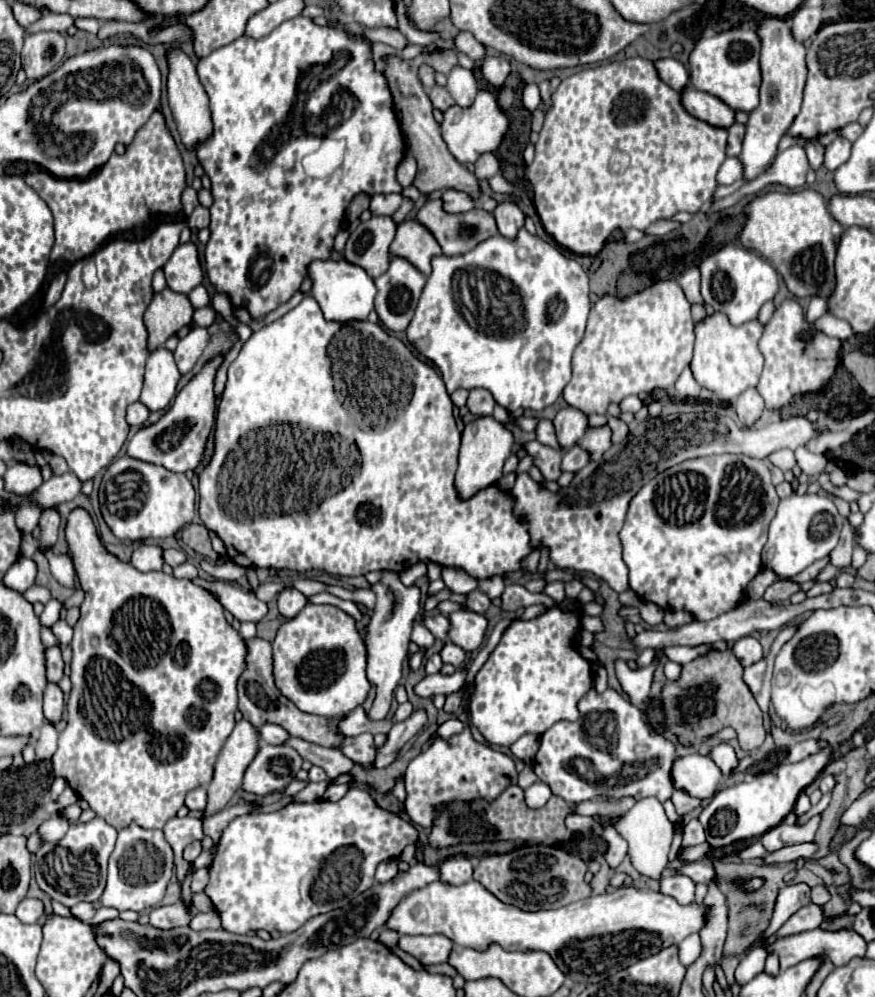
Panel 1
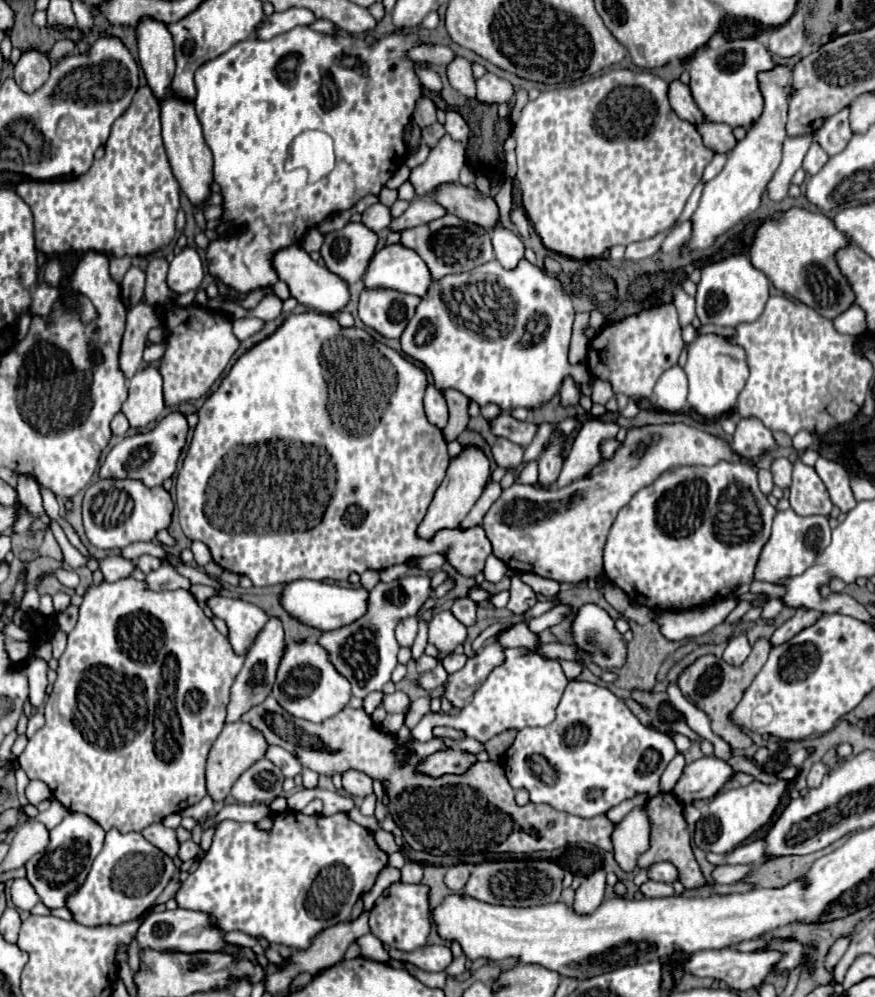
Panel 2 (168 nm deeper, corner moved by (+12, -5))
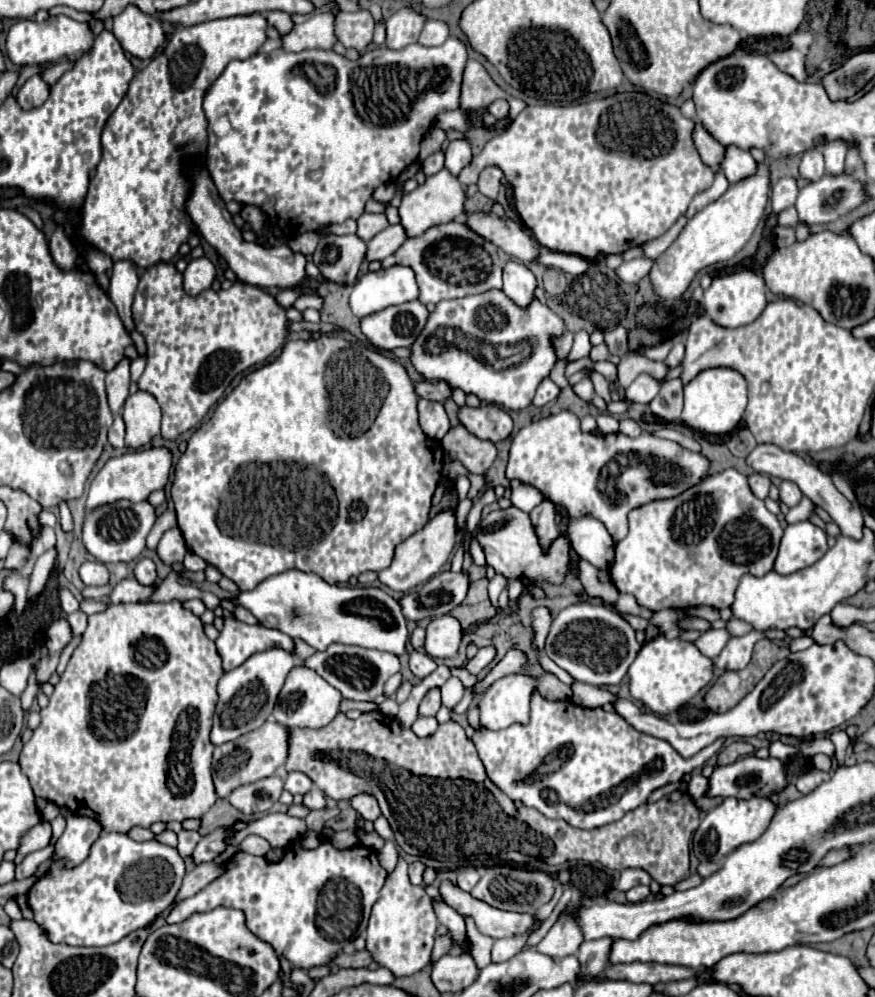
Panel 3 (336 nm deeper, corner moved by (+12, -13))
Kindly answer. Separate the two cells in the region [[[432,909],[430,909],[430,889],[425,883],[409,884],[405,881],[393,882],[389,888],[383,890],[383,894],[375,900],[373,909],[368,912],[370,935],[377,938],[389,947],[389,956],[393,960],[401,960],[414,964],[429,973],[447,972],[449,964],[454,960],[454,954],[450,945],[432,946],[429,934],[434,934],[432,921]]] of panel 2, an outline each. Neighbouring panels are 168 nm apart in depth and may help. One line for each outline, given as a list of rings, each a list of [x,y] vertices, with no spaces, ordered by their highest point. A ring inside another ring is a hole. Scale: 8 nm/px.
[[[405,881],[393,882],[389,888],[383,890],[383,894],[375,900],[373,909],[368,912],[370,935],[386,944],[389,949],[411,953],[419,948],[424,948],[430,943],[429,934],[434,934],[432,921],[432,909],[430,909],[430,889],[425,883],[409,884]]]
[[[433,943],[425,945],[424,948],[419,948],[417,951],[406,953],[394,949],[390,949],[389,956],[393,960],[401,960],[414,964],[416,968],[421,968],[429,973],[444,973],[447,972],[449,964],[454,960],[454,954],[450,945],[443,943],[445,946],[432,946]]]

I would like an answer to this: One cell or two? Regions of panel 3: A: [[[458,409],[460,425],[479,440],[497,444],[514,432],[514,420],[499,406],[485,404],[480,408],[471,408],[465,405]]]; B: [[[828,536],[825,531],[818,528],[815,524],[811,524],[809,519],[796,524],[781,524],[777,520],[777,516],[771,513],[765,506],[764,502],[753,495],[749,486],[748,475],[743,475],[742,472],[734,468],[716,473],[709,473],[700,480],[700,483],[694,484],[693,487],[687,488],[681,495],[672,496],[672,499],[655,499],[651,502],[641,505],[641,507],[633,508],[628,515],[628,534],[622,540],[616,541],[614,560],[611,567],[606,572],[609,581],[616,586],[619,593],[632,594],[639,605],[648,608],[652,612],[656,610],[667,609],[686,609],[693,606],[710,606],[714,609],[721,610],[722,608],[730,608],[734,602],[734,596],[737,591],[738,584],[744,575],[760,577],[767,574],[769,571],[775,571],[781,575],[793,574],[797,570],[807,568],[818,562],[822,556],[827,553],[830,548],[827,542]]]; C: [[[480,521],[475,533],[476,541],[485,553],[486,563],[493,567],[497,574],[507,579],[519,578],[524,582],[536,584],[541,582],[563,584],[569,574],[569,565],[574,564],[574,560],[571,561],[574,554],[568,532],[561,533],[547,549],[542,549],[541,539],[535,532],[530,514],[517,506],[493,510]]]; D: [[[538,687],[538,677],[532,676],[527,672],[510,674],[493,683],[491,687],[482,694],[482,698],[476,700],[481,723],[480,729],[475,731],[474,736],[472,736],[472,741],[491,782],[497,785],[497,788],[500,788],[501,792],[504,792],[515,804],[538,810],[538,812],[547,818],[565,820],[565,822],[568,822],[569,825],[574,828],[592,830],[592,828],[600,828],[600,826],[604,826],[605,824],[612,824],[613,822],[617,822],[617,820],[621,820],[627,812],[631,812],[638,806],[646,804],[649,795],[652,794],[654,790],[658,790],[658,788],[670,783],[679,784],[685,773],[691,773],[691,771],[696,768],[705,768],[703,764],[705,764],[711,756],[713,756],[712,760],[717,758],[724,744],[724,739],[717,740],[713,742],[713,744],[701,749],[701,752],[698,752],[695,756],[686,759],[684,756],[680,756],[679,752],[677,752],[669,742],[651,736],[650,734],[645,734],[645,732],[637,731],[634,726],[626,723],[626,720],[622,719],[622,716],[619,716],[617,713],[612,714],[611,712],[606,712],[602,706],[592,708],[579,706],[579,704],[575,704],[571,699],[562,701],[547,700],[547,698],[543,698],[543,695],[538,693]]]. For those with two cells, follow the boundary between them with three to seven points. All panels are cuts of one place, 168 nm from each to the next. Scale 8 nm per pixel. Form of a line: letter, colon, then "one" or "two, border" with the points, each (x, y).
A: one
B: two, border (783, 525), (783, 532), (779, 540), (772, 570)
C: one
D: two, border (538, 693), (529, 700), (527, 723), (512, 723), (497, 730), (480, 727)

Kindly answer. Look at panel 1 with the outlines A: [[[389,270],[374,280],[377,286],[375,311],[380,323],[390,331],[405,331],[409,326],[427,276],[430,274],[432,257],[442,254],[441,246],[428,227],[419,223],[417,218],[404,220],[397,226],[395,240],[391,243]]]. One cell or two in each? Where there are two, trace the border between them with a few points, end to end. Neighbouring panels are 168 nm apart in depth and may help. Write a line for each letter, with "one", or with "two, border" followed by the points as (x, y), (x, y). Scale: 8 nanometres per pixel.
A: two, border (392, 256), (404, 256), (426, 276)

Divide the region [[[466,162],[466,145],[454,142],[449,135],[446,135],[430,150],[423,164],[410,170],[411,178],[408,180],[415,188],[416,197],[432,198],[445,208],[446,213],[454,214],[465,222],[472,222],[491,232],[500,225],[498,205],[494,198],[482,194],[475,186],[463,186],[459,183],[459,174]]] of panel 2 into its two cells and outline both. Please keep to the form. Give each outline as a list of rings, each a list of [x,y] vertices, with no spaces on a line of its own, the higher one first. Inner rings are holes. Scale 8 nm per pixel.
[[[449,135],[444,136],[430,150],[427,160],[410,170],[408,180],[415,188],[415,196],[432,198],[445,184],[458,184],[466,162],[466,145],[454,142]]]
[[[460,183],[445,184],[432,197],[432,200],[445,208],[446,213],[490,232],[500,225],[499,208],[493,199],[482,194],[475,186],[463,186]]]

